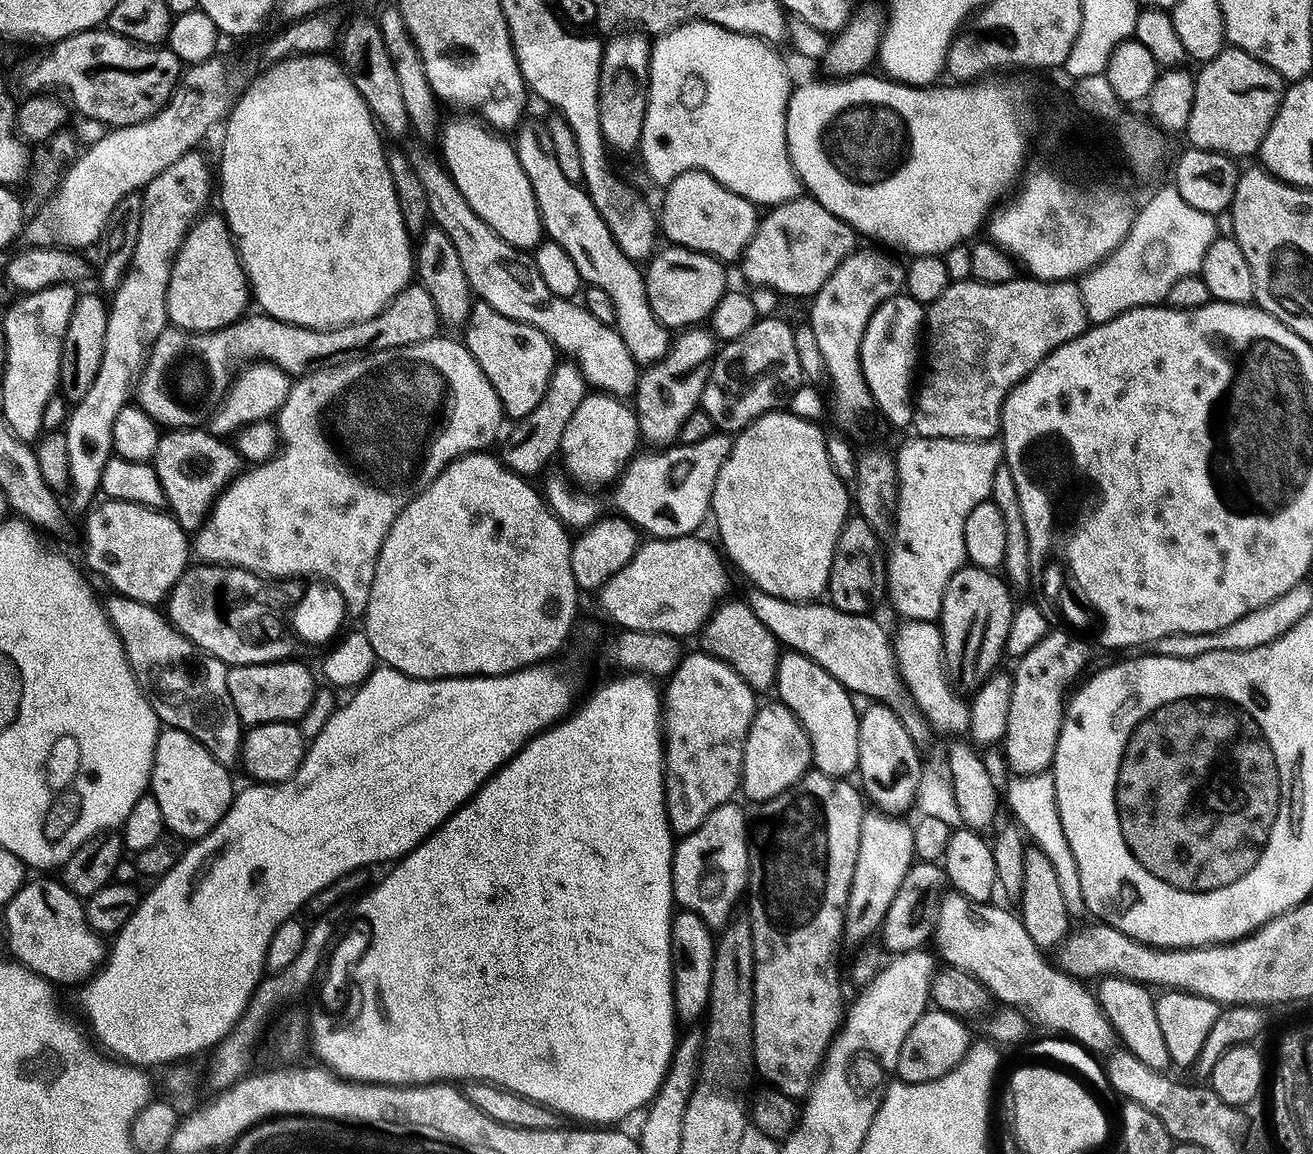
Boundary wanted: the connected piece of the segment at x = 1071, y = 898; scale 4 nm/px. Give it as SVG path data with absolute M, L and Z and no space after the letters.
M1051 771L1039 772L1033 776L1016 776L1008 784L1008 812L1014 817L1016 824L1026 833L1033 845L1045 852L1046 858L1057 874L1059 889L1062 890L1063 901L1068 915L1072 918L1085 915L1082 898L1082 882L1078 874L1078 862L1074 862L1074 854L1070 850L1070 842L1066 842L1066 834L1062 830L1062 818L1056 805L1056 791Z

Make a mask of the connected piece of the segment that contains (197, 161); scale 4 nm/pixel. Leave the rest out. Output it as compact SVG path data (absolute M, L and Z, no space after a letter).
M200 150L178 158L174 166L162 170L162 174L142 189L142 226L138 230L138 246L134 246L128 273L110 298L102 366L98 366L98 378L94 378L94 386L86 390L86 398L71 405L68 422L62 429L70 453L70 488L73 491L72 504L76 508L87 509L97 499L102 470L106 470L106 462L114 455L114 418L118 418L118 410L129 403L152 351L152 343L170 324L166 298L172 263L184 235L207 209L204 207L211 196L213 199L214 172L208 169L208 160Z

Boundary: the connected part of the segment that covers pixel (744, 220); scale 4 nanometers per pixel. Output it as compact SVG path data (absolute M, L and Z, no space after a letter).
M705 172L678 174L663 189L664 205L658 208L658 226L669 245L704 252L721 262L739 261L744 248L756 232L757 205L734 194L722 182Z

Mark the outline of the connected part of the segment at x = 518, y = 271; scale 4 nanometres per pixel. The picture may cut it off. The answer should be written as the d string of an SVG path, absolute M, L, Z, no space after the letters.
M413 143L406 148L408 161L410 166L414 166L414 174L418 174L422 182L422 190L426 190L426 202L431 219L437 227L446 230L446 234L450 234L450 242L454 242L454 247L458 250L458 259L462 261L462 267L466 269L466 278L470 282L473 293L483 303L498 310L498 314L506 314L506 318L533 324L538 330L542 330L542 334L546 334L546 338L552 345L563 355L565 352L568 355L565 357L571 358L580 367L580 373L584 376L589 389L607 392L610 396L631 397L636 391L638 365L636 359L630 354L630 350L626 350L626 342L622 342L620 333L615 327L598 322L594 314L585 310L583 303L551 293L546 288L546 283L543 282L533 261L528 258L524 260L525 253L521 249L510 246L510 242L503 240L490 226L486 226L486 222L482 222L482 218L478 218L478 214L474 214L470 202L462 198L462 190L458 190L458 186L452 181L452 176L437 153L435 151L432 153L430 150L432 148L427 143Z

